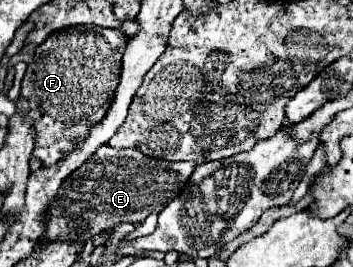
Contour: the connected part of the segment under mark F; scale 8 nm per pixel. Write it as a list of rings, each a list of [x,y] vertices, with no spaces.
[[[70,27],[52,33],[44,43],[36,47],[34,61],[28,65],[22,79],[22,97],[28,99],[30,117],[34,121],[34,155],[42,159],[42,165],[54,165],[72,151],[72,139],[84,139],[88,129],[96,125],[112,103],[116,85],[120,81],[120,61],[126,49],[126,35],[120,29],[106,27]]]

